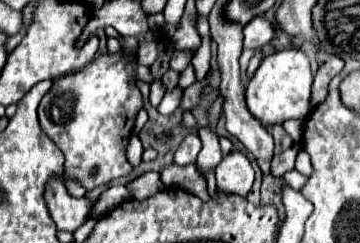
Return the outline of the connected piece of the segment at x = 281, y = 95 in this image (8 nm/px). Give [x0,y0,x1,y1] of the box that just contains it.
[246,49,312,125]

